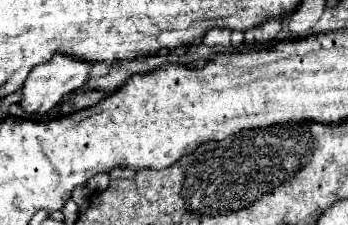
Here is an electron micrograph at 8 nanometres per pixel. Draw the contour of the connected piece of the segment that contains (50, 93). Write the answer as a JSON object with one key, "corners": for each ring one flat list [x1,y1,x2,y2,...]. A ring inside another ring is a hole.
{"corners":[[61,53,53,55,53,59,39,63,35,69,31,69,31,73,29,73,29,77,21,89,19,107,25,113,39,113,39,115,49,113,53,107,57,107,65,99,65,95,73,93,75,89,79,89,89,79,89,71,91,71,91,63,73,59,73,57,67,57]]}

